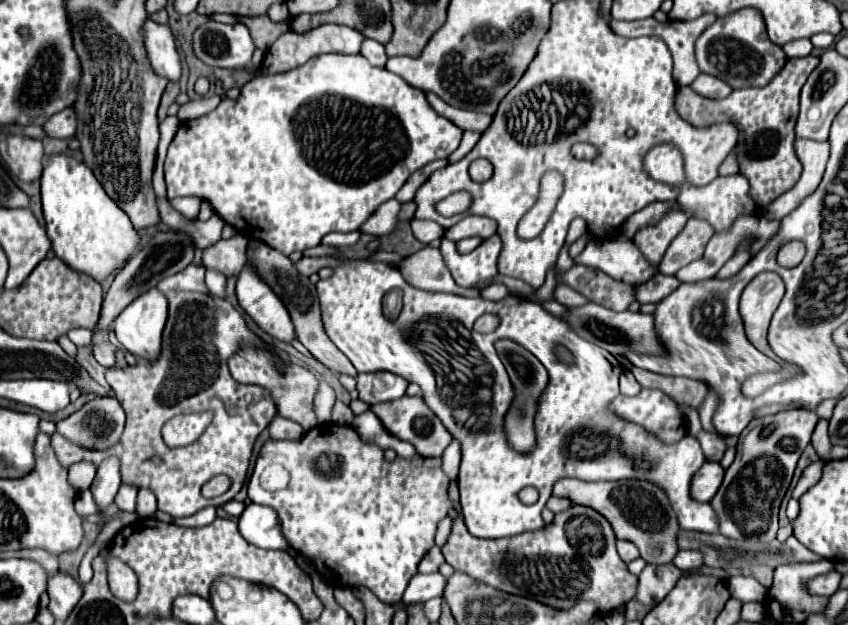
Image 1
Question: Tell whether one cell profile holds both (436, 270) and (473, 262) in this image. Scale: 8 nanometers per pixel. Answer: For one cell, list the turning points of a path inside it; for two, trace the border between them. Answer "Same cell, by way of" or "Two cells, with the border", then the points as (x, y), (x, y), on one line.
Two cells, with the border (439, 249), (449, 272), (451, 272), (451, 276), (453, 276), (453, 280), (463, 288), (479, 289), (480, 291)

